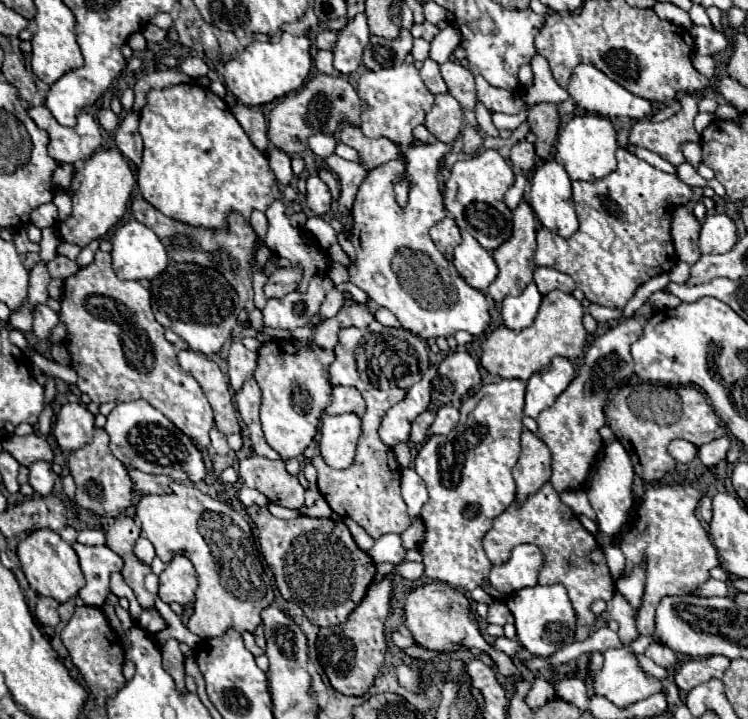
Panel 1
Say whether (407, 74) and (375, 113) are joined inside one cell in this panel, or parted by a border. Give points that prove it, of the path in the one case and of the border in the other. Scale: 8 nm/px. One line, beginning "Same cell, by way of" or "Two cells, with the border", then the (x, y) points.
Same cell, by way of (395, 102)

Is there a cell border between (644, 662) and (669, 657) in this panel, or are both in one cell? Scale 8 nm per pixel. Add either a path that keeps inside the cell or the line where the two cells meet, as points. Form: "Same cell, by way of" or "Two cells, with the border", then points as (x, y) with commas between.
Two cells, with the border (644, 653), (648, 658), (650, 658), (650, 660), (653, 660), (656, 664), (658, 664), (658, 666), (662, 666), (662, 668), (666, 668), (670, 672)

